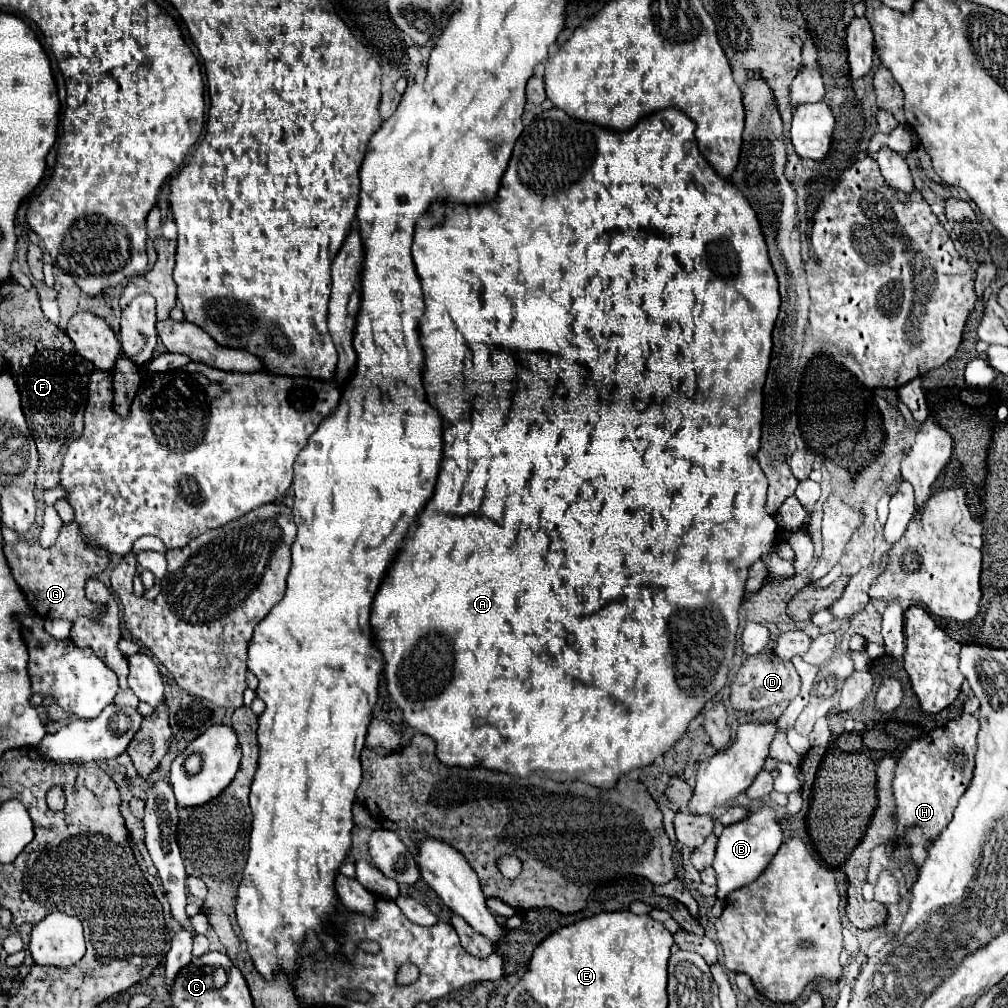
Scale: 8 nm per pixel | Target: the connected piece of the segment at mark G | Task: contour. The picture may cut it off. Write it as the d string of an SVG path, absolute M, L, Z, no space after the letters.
M63 523L57 541L51 547L41 547L37 541L19 539L17 543L3 545L5 559L9 563L11 575L21 587L29 607L43 619L67 619L75 621L83 615L95 615L95 605L85 599L85 581L99 577L111 563L111 555L103 547L87 545L83 539L79 523Z

